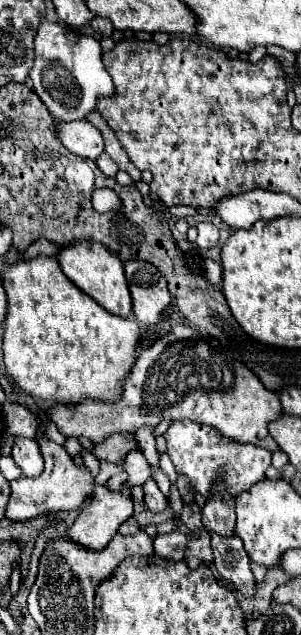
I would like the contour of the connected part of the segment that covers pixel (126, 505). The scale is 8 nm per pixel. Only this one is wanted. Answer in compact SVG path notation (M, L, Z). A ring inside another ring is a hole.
M95 485L91 501L81 509L75 523L67 529L67 537L69 537L69 541L73 541L85 549L101 551L107 547L111 537L117 533L119 525L125 519L129 519L131 515L133 515L133 503L129 499L129 487L121 487L119 493L111 493L111 491L107 491L105 485Z

